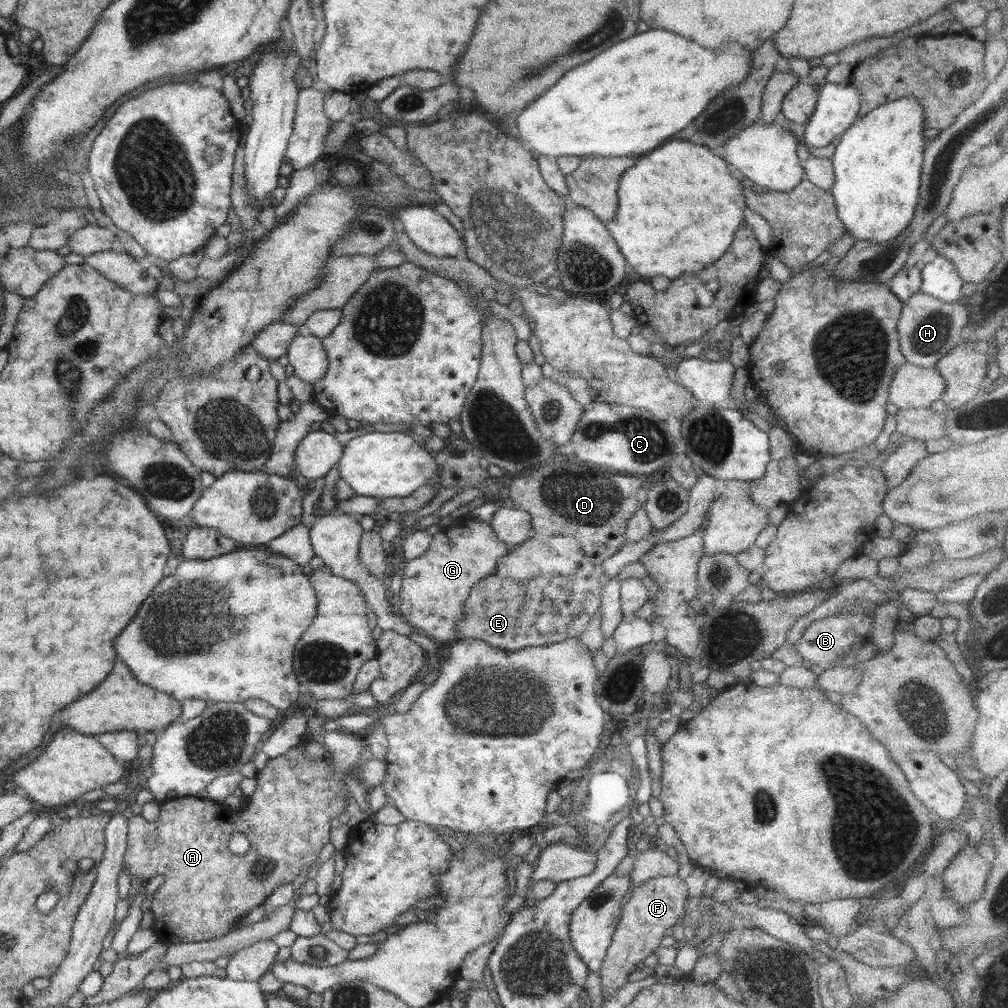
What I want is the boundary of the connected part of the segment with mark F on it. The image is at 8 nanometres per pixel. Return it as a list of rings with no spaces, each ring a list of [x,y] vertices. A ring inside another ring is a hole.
[[[676,875],[658,876],[638,887],[631,888],[628,898],[623,903],[622,915],[608,947],[606,958],[598,972],[602,981],[603,998],[606,1001],[615,996],[628,979],[633,978],[636,964],[646,960],[655,952],[655,948],[660,946],[664,934],[667,934],[684,914],[688,896],[684,879]]]

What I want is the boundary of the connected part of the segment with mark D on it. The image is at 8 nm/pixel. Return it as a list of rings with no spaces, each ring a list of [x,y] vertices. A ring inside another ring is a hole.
[[[561,456],[533,468],[528,476],[516,477],[505,499],[511,506],[530,514],[533,535],[572,536],[578,540],[589,561],[601,566],[626,542],[627,523],[641,506],[637,492],[642,484],[634,476],[620,476],[610,468],[584,468],[570,457]]]

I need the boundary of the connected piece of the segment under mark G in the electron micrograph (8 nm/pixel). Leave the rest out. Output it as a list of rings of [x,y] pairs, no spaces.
[[[470,514],[457,520],[458,526],[441,526],[426,552],[405,562],[400,571],[400,614],[408,624],[435,642],[457,638],[457,622],[465,617],[463,604],[471,588],[479,580],[490,576],[499,558],[506,556],[510,549],[495,535],[489,522],[476,521]]]

